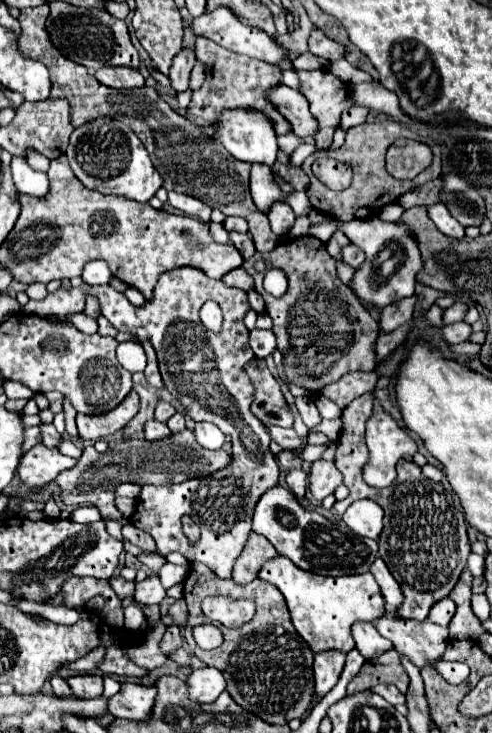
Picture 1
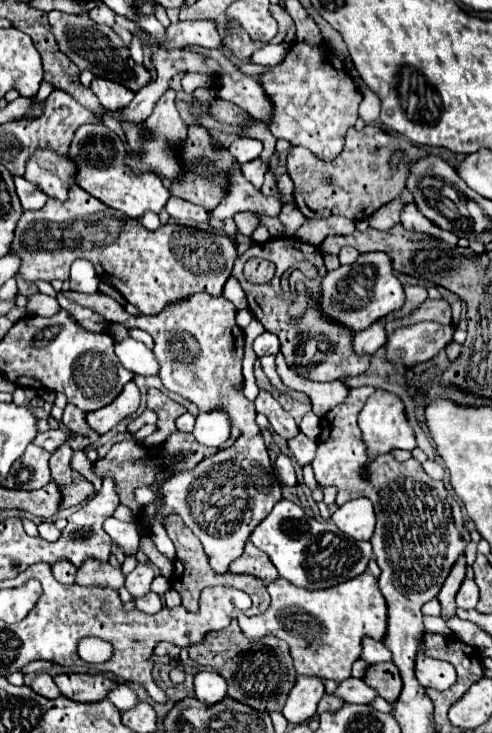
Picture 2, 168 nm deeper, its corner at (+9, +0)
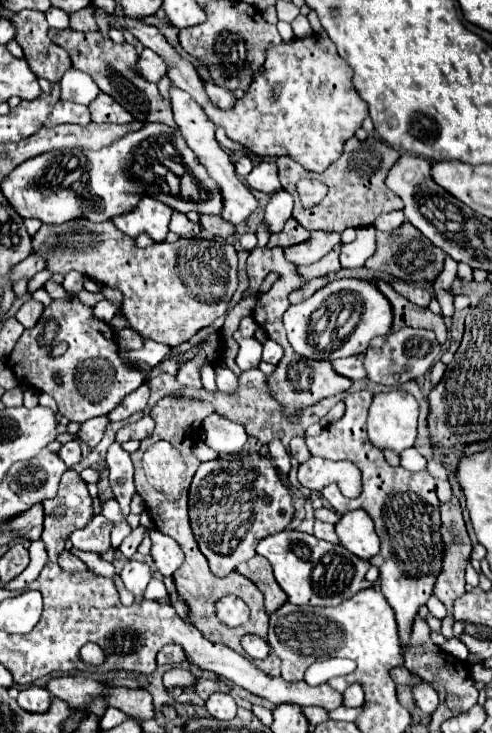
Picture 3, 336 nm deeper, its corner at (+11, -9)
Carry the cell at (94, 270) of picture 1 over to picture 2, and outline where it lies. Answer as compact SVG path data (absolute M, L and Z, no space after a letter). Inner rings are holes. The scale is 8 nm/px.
M78 259L72 263L70 287L78 293L96 293L98 291L98 277L94 273L94 267L86 259Z

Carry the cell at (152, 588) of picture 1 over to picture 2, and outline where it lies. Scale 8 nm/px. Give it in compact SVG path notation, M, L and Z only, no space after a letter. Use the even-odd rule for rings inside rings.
M138 563L134 571L126 575L126 589L132 597L144 597L150 591L150 583L156 577L152 563Z

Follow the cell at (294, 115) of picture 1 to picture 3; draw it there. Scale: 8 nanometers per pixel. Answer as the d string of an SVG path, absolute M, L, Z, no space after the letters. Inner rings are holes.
M208 82L204 88L206 88L206 94L210 96L210 100L212 100L218 108L230 110L230 106L236 104L236 96L234 96L232 90L224 90L222 86L214 86L212 82Z

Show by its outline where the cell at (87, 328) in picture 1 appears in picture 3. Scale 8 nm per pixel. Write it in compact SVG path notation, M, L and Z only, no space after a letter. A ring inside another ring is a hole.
M28 300L26 304L20 306L20 310L16 312L16 318L24 328L32 328L40 320L42 312L44 312L44 304L40 304L36 300Z

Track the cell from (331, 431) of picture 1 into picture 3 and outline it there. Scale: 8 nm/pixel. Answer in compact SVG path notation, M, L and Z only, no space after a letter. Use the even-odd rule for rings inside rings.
M312 456L298 466L298 480L310 490L322 490L328 484L338 484L340 492L348 498L360 494L360 470L352 462L334 462Z

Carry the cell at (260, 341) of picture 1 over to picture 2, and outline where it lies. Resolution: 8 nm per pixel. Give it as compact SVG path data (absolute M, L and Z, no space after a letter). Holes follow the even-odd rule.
M262 333L256 341L254 341L254 353L260 355L276 355L280 351L280 341L274 333Z

